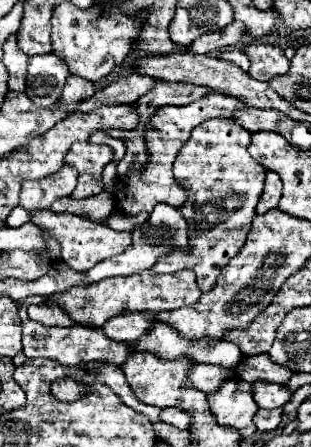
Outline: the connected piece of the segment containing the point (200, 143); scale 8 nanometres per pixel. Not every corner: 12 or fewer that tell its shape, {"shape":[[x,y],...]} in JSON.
{"shape":[[207,120],[173,172],[201,292],[243,248],[265,180],[251,132]]}

